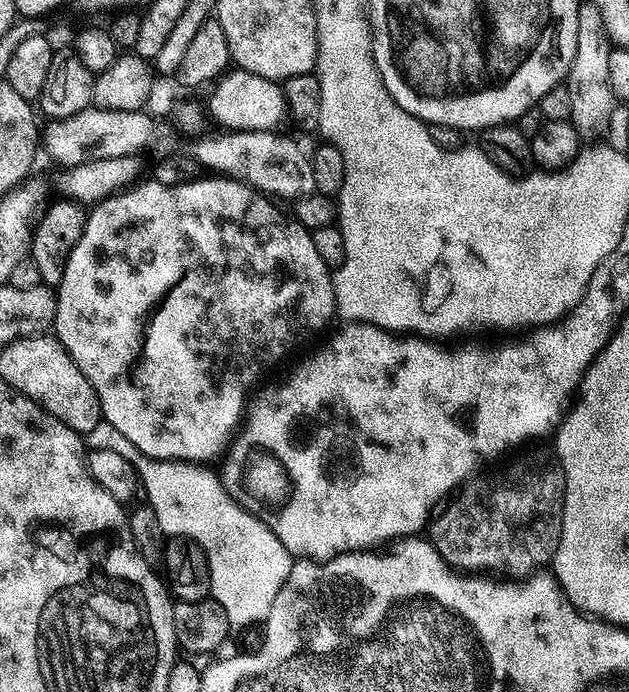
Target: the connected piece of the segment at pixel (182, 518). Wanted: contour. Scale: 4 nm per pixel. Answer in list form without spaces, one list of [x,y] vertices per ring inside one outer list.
[[[103,422],[94,426],[94,430],[86,433],[86,444],[89,449],[114,450],[133,464],[139,481],[142,483],[142,492],[148,495],[147,507],[152,508],[154,514],[158,514],[158,526],[162,526],[165,537],[184,536],[188,540],[198,542],[198,546],[202,546],[210,566],[211,599],[217,600],[222,606],[222,610],[226,610],[226,618],[233,629],[248,628],[251,624],[258,623],[257,625],[259,625],[261,622],[267,621],[278,590],[282,590],[282,586],[290,574],[294,557],[291,552],[286,550],[286,546],[282,546],[282,542],[278,542],[278,538],[257,516],[246,511],[227,492],[223,479],[217,473],[215,476],[208,469],[211,467],[201,466],[199,463],[187,460],[150,458],[146,454],[142,454],[142,450],[138,450],[138,446],[134,446],[134,442],[130,442],[130,438],[125,438],[119,430],[114,430],[114,426]]]

